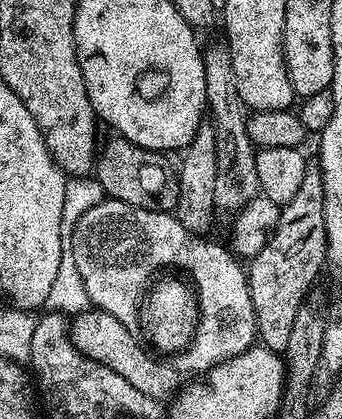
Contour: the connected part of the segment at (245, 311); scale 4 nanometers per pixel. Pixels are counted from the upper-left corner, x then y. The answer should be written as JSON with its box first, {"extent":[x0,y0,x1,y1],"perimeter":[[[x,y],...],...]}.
{"extent":[72,198,260,374],"perimeter":[[[103,198],[96,206],[92,206],[92,210],[84,213],[73,228],[72,259],[76,262],[76,268],[80,270],[80,276],[84,278],[84,288],[88,290],[91,305],[112,314],[112,318],[120,318],[120,322],[125,324],[133,326],[136,322],[138,292],[142,292],[142,284],[150,280],[150,272],[162,269],[162,264],[182,264],[182,268],[190,268],[191,272],[194,272],[194,280],[198,280],[198,288],[202,288],[202,308],[206,308],[206,316],[202,316],[202,340],[198,340],[198,348],[194,348],[194,352],[177,357],[177,367],[183,373],[205,374],[218,364],[223,364],[233,356],[244,354],[249,348],[255,347],[260,335],[248,272],[243,261],[227,245],[226,249],[214,240],[206,240],[210,238],[189,232],[179,222],[177,215],[144,210],[128,202],[109,198]]]}

